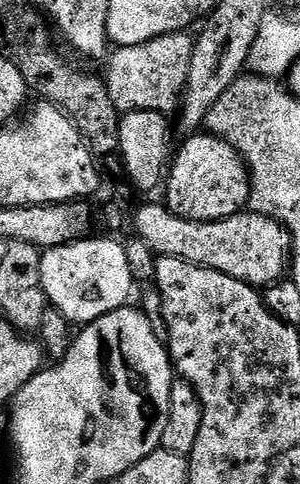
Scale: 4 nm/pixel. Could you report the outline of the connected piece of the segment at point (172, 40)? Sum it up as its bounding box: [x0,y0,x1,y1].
[103,32,193,115]

